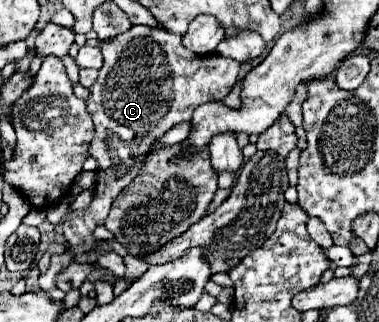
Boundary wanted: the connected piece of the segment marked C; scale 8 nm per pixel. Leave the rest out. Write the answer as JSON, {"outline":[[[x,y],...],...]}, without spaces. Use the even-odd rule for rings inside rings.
{"outline":[[[132,26],[128,32],[108,38],[102,42],[104,66],[100,76],[90,88],[90,98],[86,100],[88,112],[96,128],[94,140],[90,144],[90,156],[98,162],[94,200],[86,210],[72,210],[62,224],[64,238],[70,242],[70,250],[54,254],[48,269],[41,273],[38,282],[53,301],[62,301],[64,292],[56,286],[56,276],[62,268],[73,263],[83,252],[96,250],[100,254],[112,252],[108,242],[98,242],[94,238],[96,226],[104,224],[110,206],[118,192],[134,180],[136,174],[120,174],[116,170],[136,170],[142,166],[144,156],[150,146],[164,136],[172,126],[190,120],[194,108],[206,102],[220,102],[236,84],[240,62],[224,58],[218,54],[194,56],[182,46],[182,36],[172,34],[164,28]]]}

